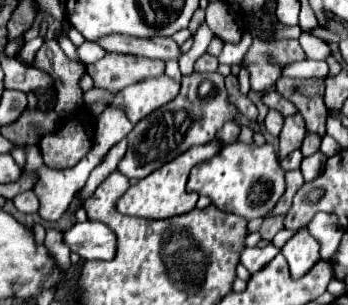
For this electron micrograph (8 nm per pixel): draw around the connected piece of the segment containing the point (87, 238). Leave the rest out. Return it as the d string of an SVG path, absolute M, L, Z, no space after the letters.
M97 221L75 223L63 235L65 235L65 243L71 247L71 251L79 253L81 259L85 259L85 261L91 261L91 259L111 261L115 257L117 237L103 223L97 223Z

